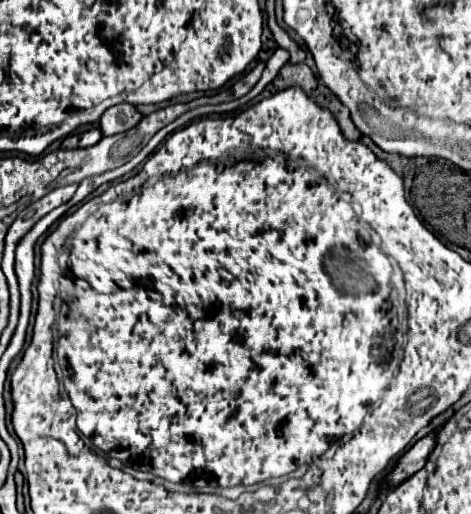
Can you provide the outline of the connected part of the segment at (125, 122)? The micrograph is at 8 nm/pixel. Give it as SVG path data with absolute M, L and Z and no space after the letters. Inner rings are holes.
M118 104L108 108L100 118L100 128L104 136L126 132L142 120L142 114L132 104Z

